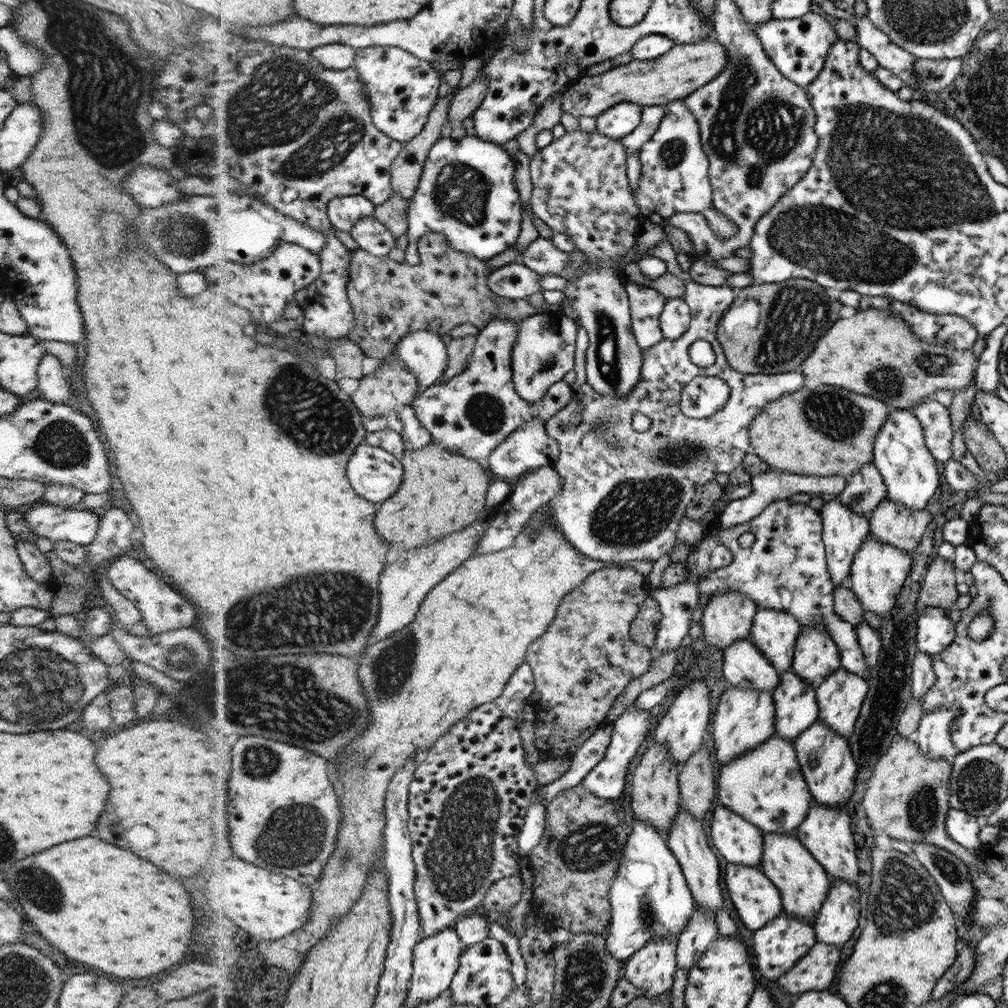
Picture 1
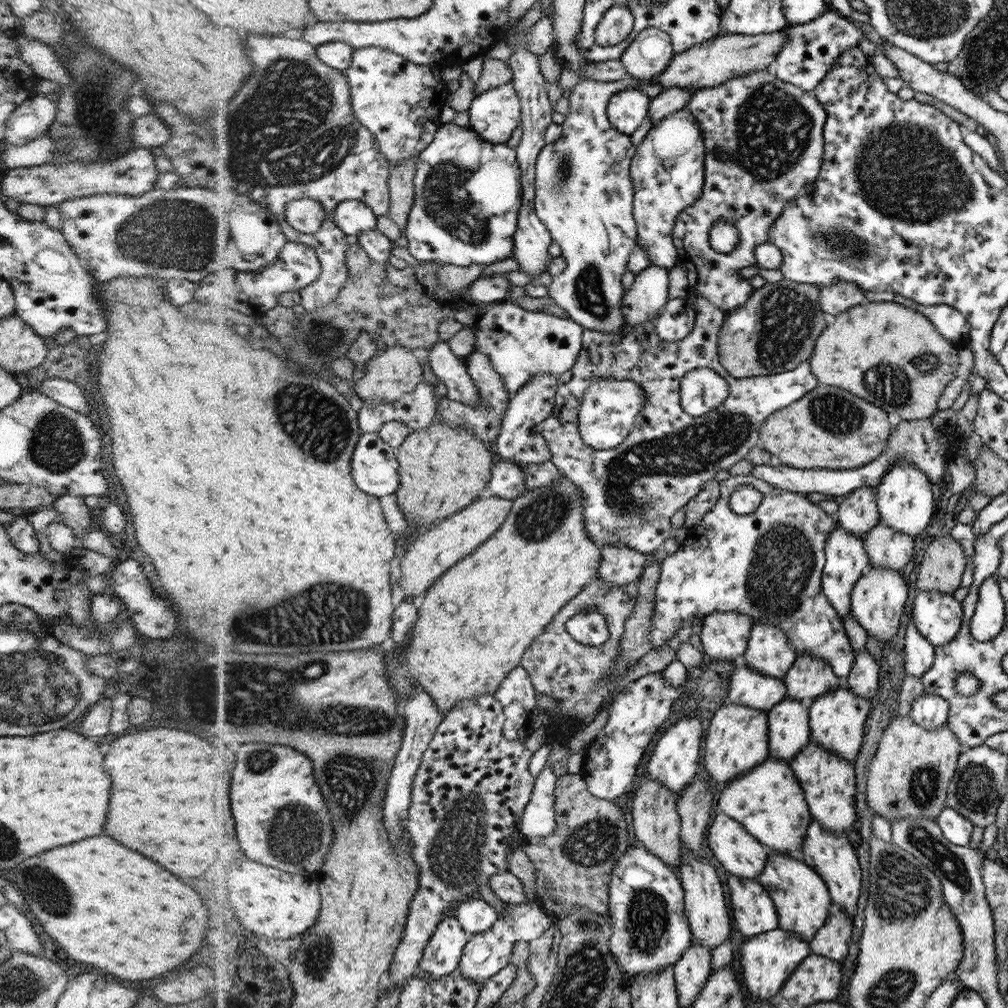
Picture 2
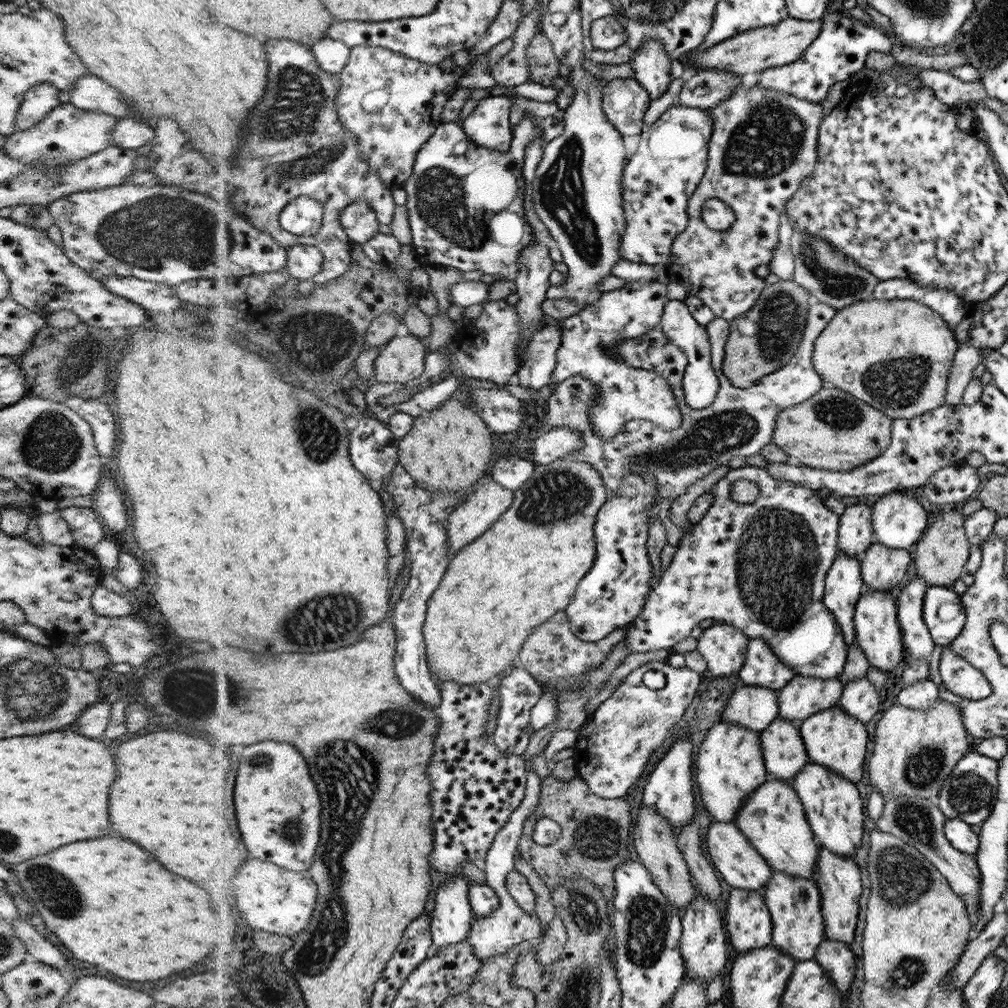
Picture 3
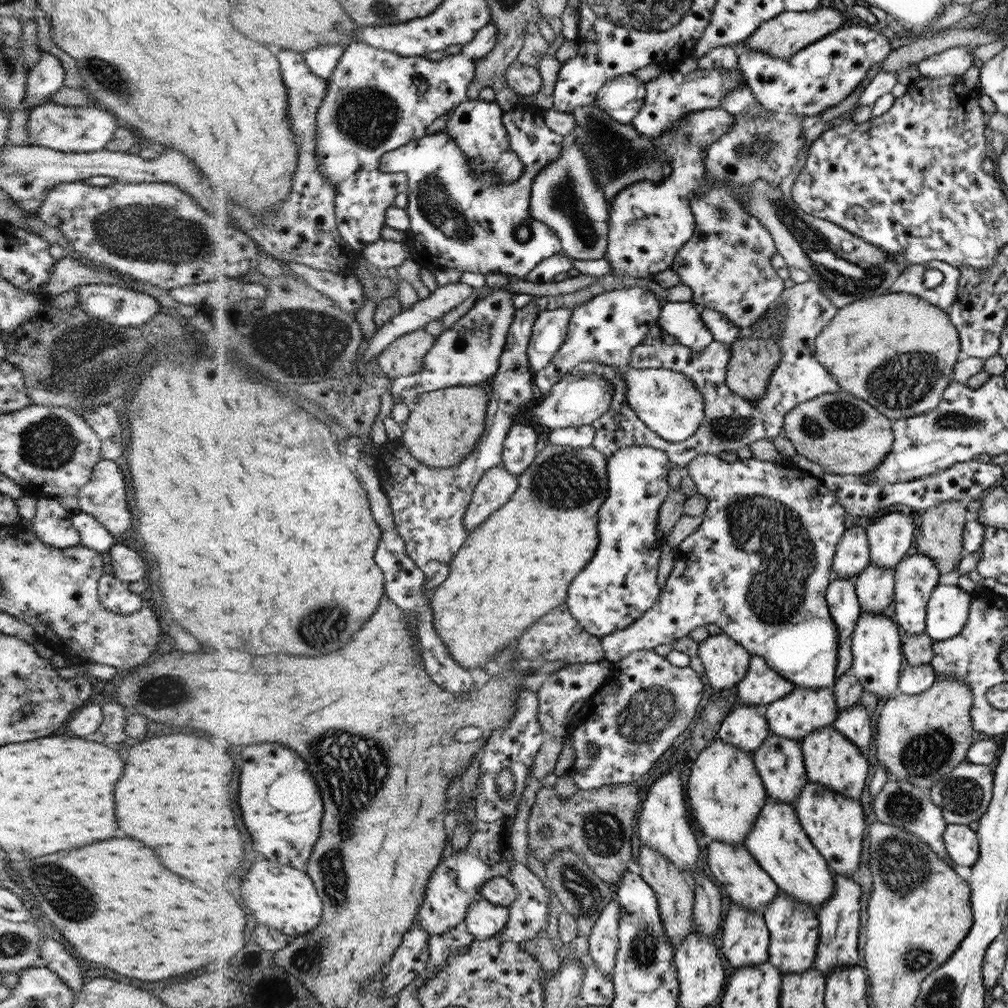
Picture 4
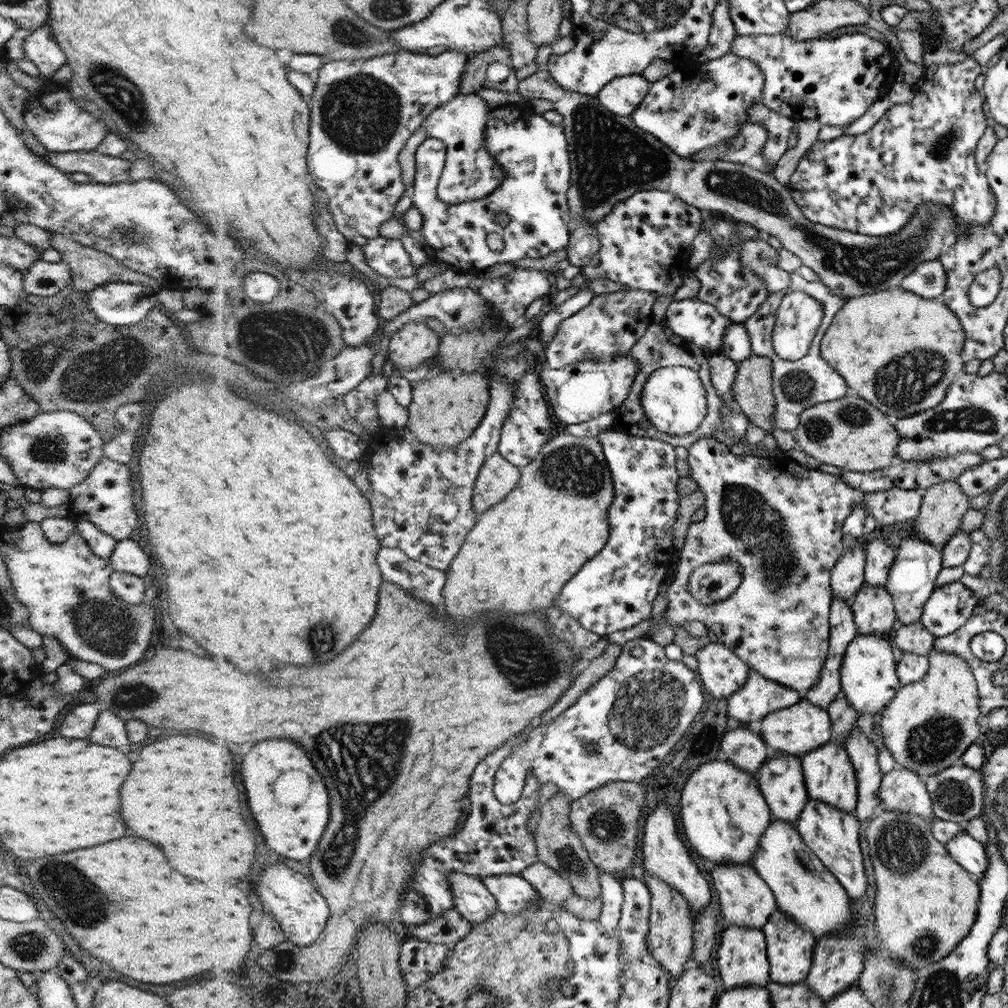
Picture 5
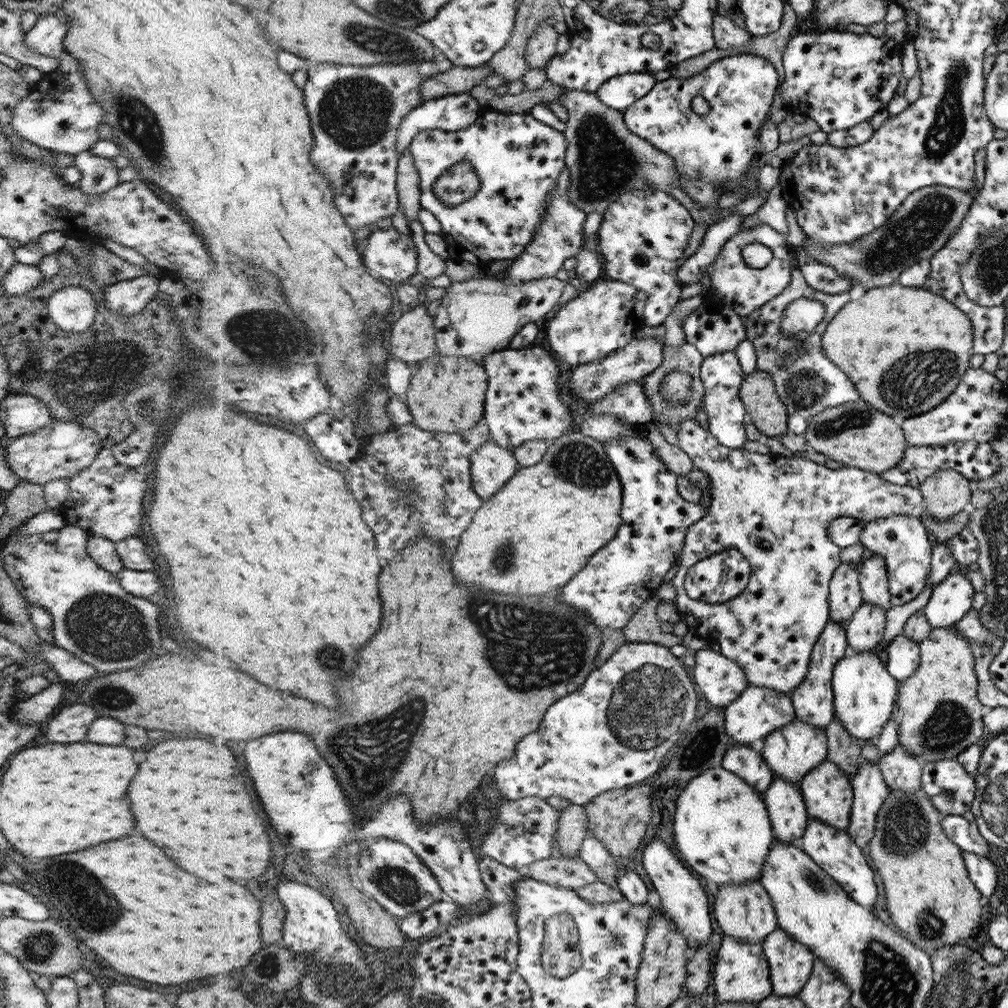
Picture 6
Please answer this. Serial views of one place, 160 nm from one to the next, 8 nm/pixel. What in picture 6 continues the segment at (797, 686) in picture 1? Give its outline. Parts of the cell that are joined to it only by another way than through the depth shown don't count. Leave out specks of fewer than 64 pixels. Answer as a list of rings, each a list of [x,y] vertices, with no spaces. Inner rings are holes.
[[[773,775],[762,798],[766,801],[768,813],[771,814],[776,840],[790,846],[799,845],[810,818],[799,784]]]

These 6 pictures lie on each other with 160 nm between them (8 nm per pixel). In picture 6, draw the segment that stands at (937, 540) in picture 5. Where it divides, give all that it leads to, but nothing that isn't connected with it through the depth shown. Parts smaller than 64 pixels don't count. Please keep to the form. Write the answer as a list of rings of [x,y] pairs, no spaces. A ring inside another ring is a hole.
[[[948,468],[930,475],[919,486],[927,514],[935,520],[946,520],[961,510],[969,509],[973,488],[973,482]]]

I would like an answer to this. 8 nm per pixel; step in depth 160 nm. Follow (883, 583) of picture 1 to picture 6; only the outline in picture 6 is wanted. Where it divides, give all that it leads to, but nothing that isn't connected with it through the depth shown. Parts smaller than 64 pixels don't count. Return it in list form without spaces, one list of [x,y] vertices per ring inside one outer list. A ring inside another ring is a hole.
[[[849,649],[844,657],[835,662],[832,686],[834,717],[842,722],[847,733],[855,736],[855,739],[858,739],[861,744],[866,742],[865,740],[876,741],[876,737],[883,731],[882,728],[885,727],[884,724],[890,721],[890,714],[892,714],[894,706],[897,706],[897,704],[892,704],[892,702],[896,702],[896,696],[899,696],[896,677],[891,675],[887,666],[884,666],[884,662],[874,654],[874,650],[854,651]]]

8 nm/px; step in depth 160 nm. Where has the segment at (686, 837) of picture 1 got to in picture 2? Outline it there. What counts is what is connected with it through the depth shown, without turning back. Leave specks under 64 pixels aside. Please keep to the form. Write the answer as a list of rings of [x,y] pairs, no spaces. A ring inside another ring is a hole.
[[[682,847],[682,856],[678,876],[682,879],[685,890],[687,916],[690,920],[692,938],[696,946],[710,947],[712,952],[730,938],[728,937],[730,916],[728,916],[726,898],[722,894],[722,882],[718,880],[716,870],[708,860],[698,858],[696,853],[691,853],[691,850],[686,847]]]

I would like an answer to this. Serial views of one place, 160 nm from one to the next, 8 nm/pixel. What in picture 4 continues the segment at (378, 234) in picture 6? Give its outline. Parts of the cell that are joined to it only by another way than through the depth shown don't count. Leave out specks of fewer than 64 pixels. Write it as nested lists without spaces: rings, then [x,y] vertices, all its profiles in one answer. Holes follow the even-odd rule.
[[[382,238],[369,244],[361,254],[375,267],[387,272],[389,268],[404,264],[410,256],[410,250],[404,243]]]

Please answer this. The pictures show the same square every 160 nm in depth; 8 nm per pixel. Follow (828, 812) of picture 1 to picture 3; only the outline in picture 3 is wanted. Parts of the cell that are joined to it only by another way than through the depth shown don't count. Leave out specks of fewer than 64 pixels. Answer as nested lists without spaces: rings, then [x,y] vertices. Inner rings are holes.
[[[819,848],[819,857],[814,881],[819,886],[822,896],[822,911],[827,928],[826,938],[850,946],[855,940],[855,928],[860,910],[859,898],[863,891],[860,868],[852,857],[840,856],[826,848]]]

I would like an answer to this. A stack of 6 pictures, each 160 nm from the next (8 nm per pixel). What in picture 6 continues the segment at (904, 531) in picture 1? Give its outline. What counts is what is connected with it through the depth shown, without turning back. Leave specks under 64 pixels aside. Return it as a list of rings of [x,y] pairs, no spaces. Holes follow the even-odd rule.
[[[863,603],[844,624],[850,649],[875,650],[883,639],[886,619],[887,610]]]

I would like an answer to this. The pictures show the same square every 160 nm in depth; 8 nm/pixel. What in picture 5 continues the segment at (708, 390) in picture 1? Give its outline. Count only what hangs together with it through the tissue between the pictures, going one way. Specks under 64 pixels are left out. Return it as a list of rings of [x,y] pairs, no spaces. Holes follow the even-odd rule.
[[[697,297],[674,300],[665,312],[664,324],[680,339],[701,347],[710,354],[722,348],[724,334],[734,322],[722,316],[715,306]]]

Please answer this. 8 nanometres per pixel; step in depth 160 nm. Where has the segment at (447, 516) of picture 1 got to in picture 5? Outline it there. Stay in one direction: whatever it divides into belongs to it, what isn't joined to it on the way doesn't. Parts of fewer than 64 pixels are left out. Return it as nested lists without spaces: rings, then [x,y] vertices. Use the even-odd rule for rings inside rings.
[[[446,370],[438,376],[428,380],[414,382],[413,403],[409,410],[409,428],[424,444],[431,444],[435,448],[452,448],[459,446],[471,438],[473,432],[479,427],[486,412],[486,404],[490,404],[490,380],[487,380],[482,372],[458,372],[457,370]]]

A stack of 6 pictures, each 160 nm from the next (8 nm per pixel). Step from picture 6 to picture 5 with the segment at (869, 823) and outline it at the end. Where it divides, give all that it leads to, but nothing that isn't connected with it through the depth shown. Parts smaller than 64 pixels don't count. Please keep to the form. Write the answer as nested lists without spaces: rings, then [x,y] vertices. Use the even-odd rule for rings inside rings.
[[[856,726],[851,728],[845,744],[857,772],[859,800],[854,814],[862,822],[870,819],[876,808],[882,804],[878,794],[883,779],[879,767],[879,754],[868,735]]]

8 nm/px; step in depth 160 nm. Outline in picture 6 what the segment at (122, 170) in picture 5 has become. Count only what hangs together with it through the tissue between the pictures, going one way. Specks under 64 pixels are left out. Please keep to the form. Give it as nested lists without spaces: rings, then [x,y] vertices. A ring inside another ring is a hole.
[[[91,150],[75,154],[73,164],[82,174],[79,187],[88,196],[107,193],[120,183],[120,169],[116,163],[112,159],[96,156]]]

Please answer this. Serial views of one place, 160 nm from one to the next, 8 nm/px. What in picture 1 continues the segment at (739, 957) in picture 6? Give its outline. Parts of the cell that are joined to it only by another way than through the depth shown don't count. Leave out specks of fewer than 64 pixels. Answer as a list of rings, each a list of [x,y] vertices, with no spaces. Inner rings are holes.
[[[728,863],[725,882],[736,914],[740,916],[742,924],[748,930],[756,932],[760,928],[766,927],[768,923],[774,920],[775,916],[783,912],[781,892],[766,878],[766,874],[762,872],[760,866],[748,868],[748,866]]]

